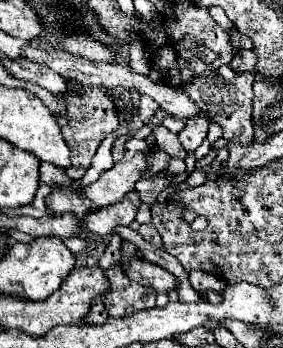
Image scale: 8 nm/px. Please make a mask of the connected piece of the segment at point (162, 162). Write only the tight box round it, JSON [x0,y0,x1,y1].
[140,150,171,179]

